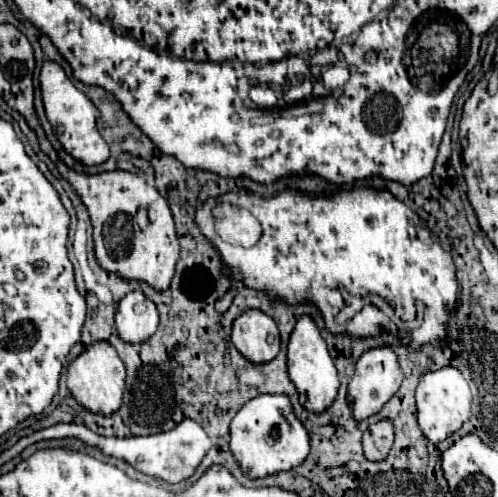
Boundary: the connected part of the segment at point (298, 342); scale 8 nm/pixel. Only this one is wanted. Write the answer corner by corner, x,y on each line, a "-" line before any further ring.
309,316
299,318
299,322
295,324
295,330
291,334
289,350
287,350
287,374
289,374
291,382
297,386
299,402
303,404
305,410
309,410
313,414
321,414
333,404
337,390
339,390
339,376
337,376
335,364
327,352
325,340
321,338
315,322

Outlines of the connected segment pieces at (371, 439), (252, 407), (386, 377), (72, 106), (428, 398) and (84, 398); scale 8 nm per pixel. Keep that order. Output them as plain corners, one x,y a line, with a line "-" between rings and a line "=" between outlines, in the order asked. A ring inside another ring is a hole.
381,420
371,424
369,430
363,434
363,452
365,458
371,462
385,460
393,446
393,424
389,420
=
261,394
249,400
231,422
231,454
237,460
241,472
249,478
265,478
285,470
293,470
309,454
309,434
305,426
295,418
291,402
285,394
=
375,348
375,350
365,352
357,360
355,374
347,386
347,402
353,412
353,418
357,422
361,422
361,420
377,414
383,408
383,404
399,390
401,380
403,380
403,372
401,372
397,356
393,354
391,348
=
47,60
43,64
41,74
39,74
39,84
41,84
41,94
45,98
43,104
45,104
47,120
51,122
53,128
57,128
57,126
63,128
63,132
59,134
59,142
65,148
65,152
71,154
77,162
81,162
85,166
103,164
109,158
109,146
95,128
95,120
97,120
99,112
93,106
93,102
73,86
73,82
67,78
67,74
63,72
63,68
57,62
=
441,368
435,372
425,372
421,376
421,382
417,386
417,424
425,438
433,444
449,438
453,432
457,432
471,414
471,390
467,380
457,368
=
95,342
71,362
67,368
67,388
73,398
93,414
111,416
121,408
121,396
125,390
125,366
109,342

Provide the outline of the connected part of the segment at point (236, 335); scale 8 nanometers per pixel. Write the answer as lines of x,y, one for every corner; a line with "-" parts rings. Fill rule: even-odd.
247,310
233,322
233,346
253,364
267,364
279,354
279,330
261,310

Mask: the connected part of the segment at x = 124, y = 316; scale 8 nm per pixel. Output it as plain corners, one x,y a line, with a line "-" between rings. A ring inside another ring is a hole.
141,290
127,294
115,312
115,326
119,338
127,344
145,342
151,334
155,334
159,324
157,308
151,300
145,298

